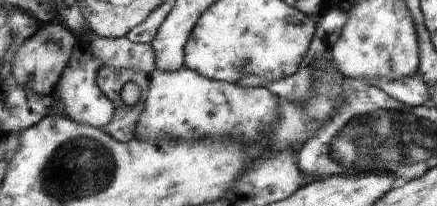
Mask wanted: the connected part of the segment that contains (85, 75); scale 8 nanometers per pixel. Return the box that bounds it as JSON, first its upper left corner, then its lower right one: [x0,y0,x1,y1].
[50,39,115,129]

